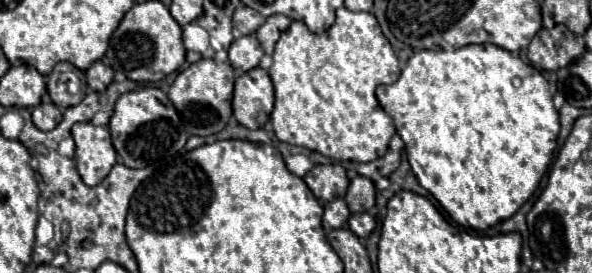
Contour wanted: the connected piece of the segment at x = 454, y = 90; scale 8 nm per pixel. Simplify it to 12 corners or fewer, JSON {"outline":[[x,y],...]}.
{"outline":[[485,43],[417,51],[377,101],[449,217],[535,193],[545,77]]}

